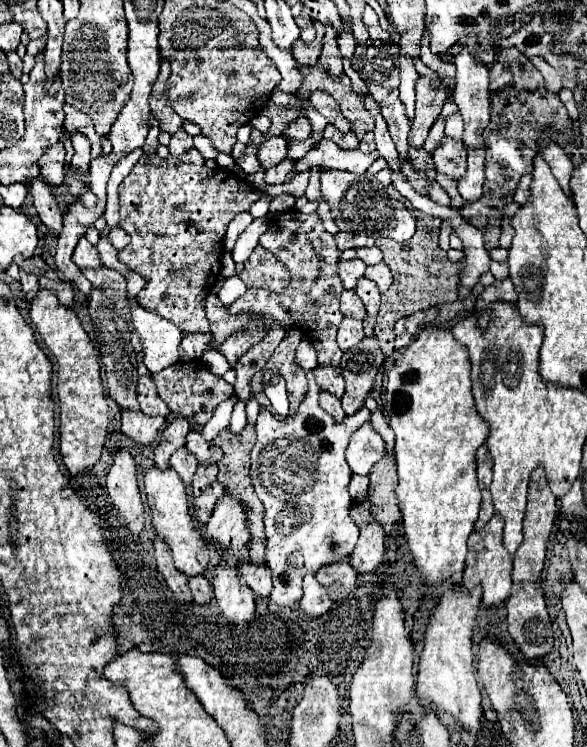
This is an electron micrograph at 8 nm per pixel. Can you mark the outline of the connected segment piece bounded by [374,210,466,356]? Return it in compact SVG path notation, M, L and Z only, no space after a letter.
M422 212L412 214L418 215L418 228L416 234L408 242L394 242L390 238L378 238L376 246L384 252L384 262L394 274L392 286L382 294L382 304L376 319L374 334L378 336L384 356L390 356L394 352L394 324L398 318L404 318L416 310L424 310L436 304L446 304L446 302L456 302L458 298L458 278L462 274L464 258L462 262L452 262L448 260L446 252L438 246L438 232L440 232L440 218L426 216Z

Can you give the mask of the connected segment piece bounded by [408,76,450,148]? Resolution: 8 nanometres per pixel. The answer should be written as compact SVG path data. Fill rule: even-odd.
M420 76L416 80L416 116L412 120L412 128L410 128L410 146L418 146L422 148L430 126L436 122L442 104L446 102L448 94L448 84L444 80L440 80L438 86L434 86L434 82L428 76Z

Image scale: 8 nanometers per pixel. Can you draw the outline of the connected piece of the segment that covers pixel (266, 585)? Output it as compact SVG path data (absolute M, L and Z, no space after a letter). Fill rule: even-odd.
M238 562L244 582L256 592L256 596L268 596L272 592L272 572L266 564Z

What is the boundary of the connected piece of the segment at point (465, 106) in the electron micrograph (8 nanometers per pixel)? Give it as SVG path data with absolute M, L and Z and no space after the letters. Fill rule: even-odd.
M468 48L454 60L456 84L454 102L464 118L464 144L466 148L484 148L482 132L490 122L490 102L488 102L488 68L478 64Z

